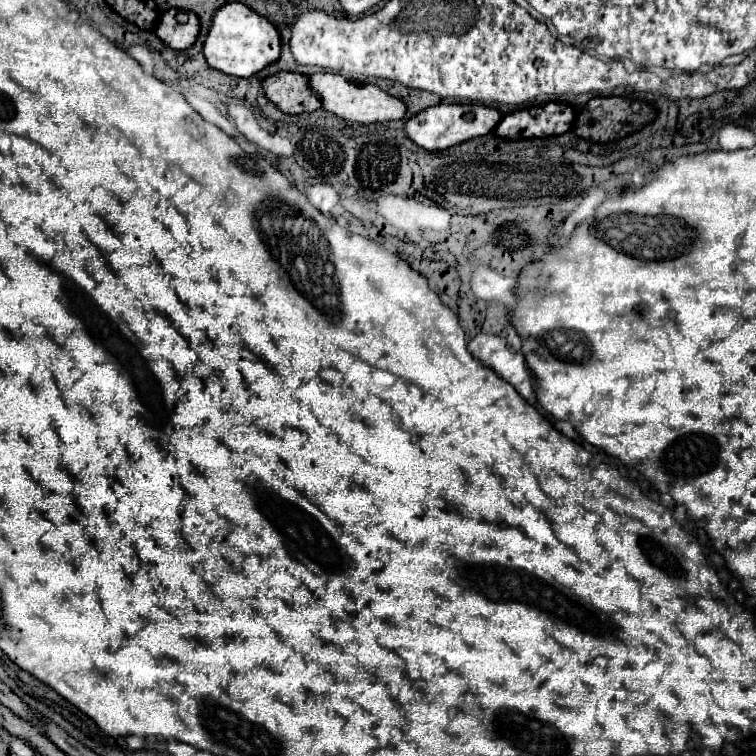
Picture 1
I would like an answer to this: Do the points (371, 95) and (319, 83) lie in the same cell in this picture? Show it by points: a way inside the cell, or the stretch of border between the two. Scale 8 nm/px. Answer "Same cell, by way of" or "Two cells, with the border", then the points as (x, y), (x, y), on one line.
Same cell, by way of (345, 93)

